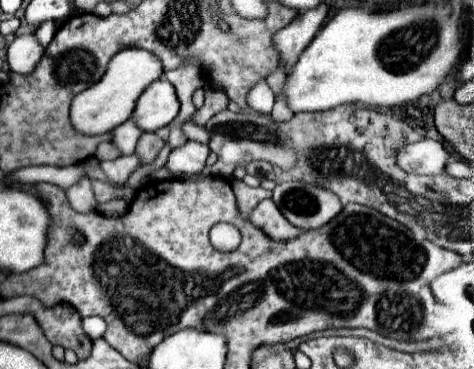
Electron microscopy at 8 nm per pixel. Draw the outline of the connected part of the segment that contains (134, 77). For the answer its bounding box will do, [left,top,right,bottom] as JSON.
[70,48,164,136]

